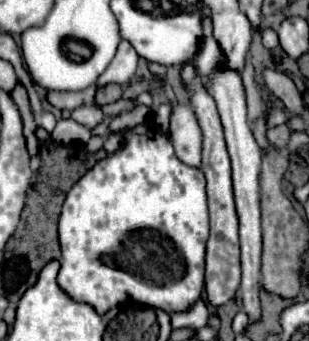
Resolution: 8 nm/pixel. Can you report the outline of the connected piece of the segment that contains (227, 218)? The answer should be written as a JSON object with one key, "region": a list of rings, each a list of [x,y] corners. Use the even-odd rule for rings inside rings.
{"region":[[[189,60],[181,70],[183,82],[193,90],[193,106],[195,116],[203,132],[203,160],[201,170],[207,178],[207,196],[209,196],[209,222],[211,222],[211,234],[207,240],[207,272],[205,272],[205,292],[207,292],[207,304],[213,308],[223,306],[235,296],[235,290],[241,284],[241,262],[239,262],[239,220],[235,212],[233,202],[233,188],[231,188],[231,164],[227,146],[223,140],[223,126],[215,108],[215,102],[211,94],[203,88],[203,78],[195,76],[193,60]]]}

